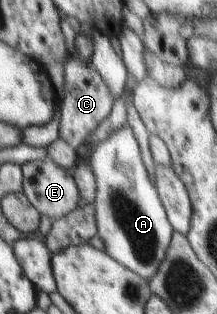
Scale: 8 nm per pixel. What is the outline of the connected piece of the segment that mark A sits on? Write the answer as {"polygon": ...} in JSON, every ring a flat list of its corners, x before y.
{"polygon":[[126,127,111,135,106,141,98,142,93,146,88,161,92,165,96,177,97,191,94,204,96,207,96,226,99,237,103,240,106,252,115,261,120,262,127,269,139,274,143,279,151,280,159,272,160,266,166,259,166,251,171,241,171,225,167,221,165,209,157,197,157,191,149,179,149,173,141,159,141,149,131,133,131,127]]}

